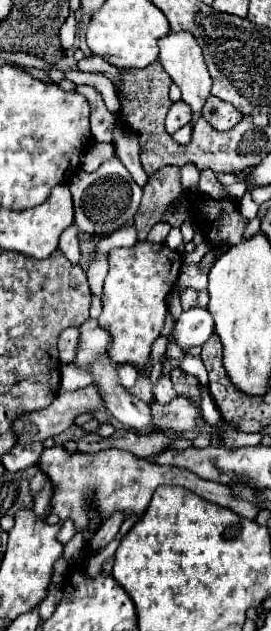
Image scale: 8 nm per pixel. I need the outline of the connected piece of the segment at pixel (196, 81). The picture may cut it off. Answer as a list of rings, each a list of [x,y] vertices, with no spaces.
[[[169,32],[165,38],[159,40],[159,60],[165,68],[165,72],[171,76],[171,80],[181,88],[183,100],[191,106],[193,114],[199,114],[209,92],[211,92],[211,76],[207,72],[203,54],[193,38],[191,32]]]

